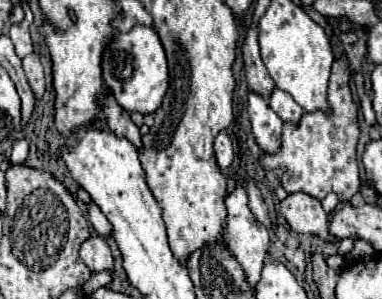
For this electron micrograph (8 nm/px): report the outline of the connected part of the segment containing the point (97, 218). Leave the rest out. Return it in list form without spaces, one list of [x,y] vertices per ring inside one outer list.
[[[91,203],[87,205],[89,221],[91,222],[92,226],[101,236],[109,236],[111,235],[112,227],[109,221],[99,207],[95,205],[95,203]]]

